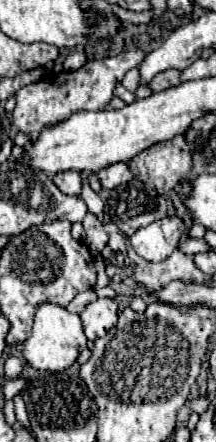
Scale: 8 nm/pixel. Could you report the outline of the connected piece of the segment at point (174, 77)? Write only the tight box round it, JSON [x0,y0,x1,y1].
[149,69,181,93]

